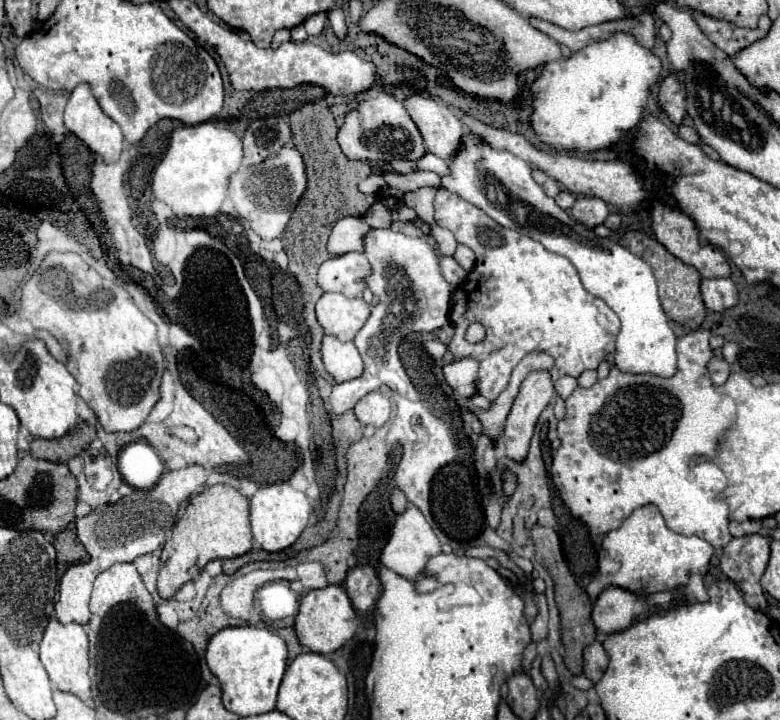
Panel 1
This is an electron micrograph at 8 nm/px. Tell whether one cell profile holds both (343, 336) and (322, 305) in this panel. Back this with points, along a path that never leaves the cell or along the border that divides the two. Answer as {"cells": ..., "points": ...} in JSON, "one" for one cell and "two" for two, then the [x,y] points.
{"cells":"one","points":[[334,320]]}

